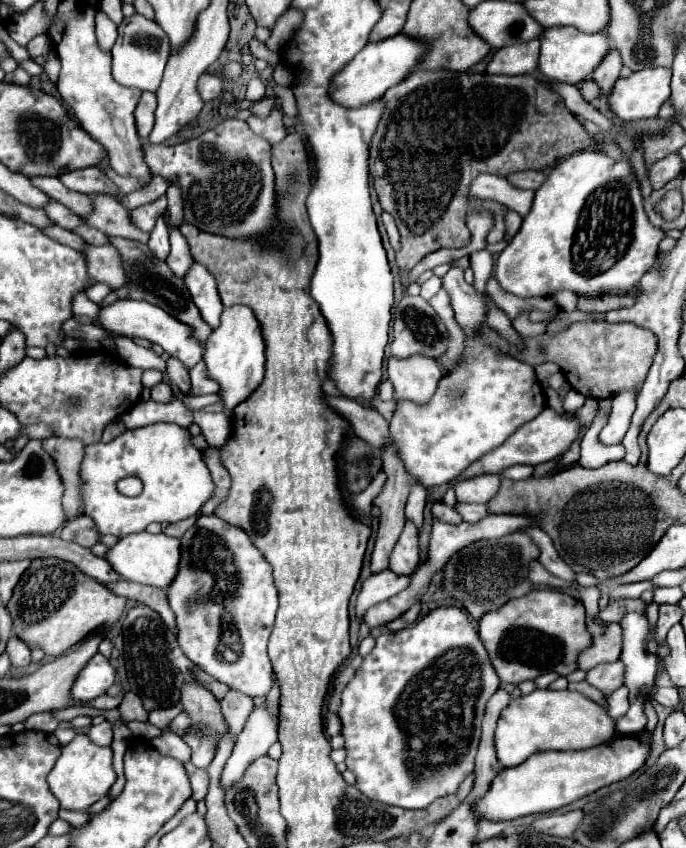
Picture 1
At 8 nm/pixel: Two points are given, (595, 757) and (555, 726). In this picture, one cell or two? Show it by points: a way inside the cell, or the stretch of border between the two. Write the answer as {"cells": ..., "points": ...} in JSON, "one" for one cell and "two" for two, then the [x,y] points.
{"cells":"two","points":[[503,767],[511,768],[512,766],[518,766],[518,764],[522,764],[522,762],[525,762],[530,756],[533,756],[538,752],[586,750]]}

